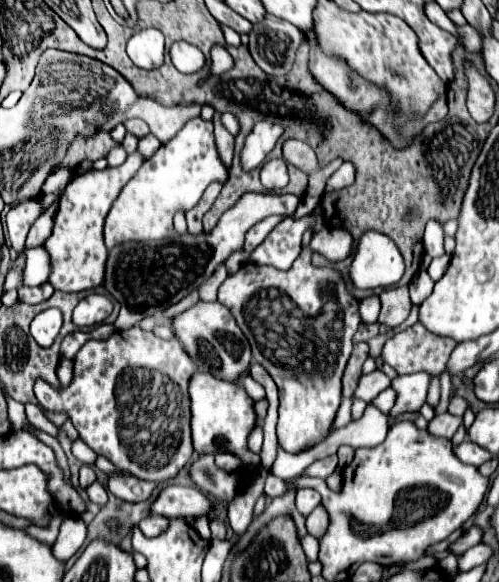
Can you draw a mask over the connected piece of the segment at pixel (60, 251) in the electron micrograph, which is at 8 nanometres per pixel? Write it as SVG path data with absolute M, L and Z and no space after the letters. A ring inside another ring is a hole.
M131 153L123 165L107 167L103 171L87 171L83 175L77 175L77 179L73 179L65 187L65 193L59 199L55 225L51 229L49 239L43 245L49 253L51 263L51 275L47 281L57 291L73 293L103 285L107 259L107 247L103 243L103 223L115 197L119 195L123 185L131 179L131 175L135 175L141 163L143 157L139 153Z

